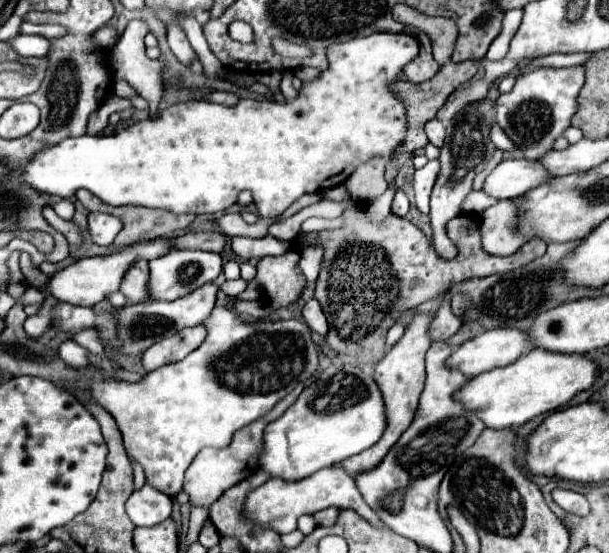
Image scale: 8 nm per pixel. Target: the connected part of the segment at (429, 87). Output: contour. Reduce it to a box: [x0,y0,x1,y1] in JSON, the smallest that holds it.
[392,61,479,152]

